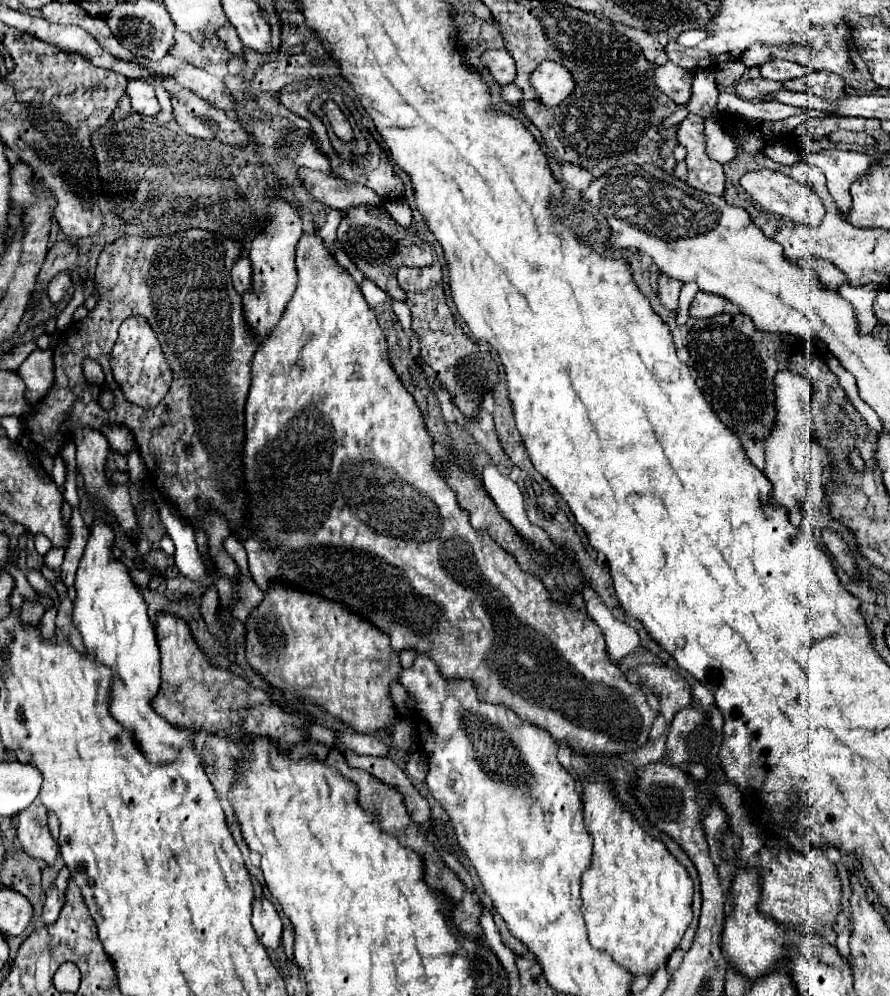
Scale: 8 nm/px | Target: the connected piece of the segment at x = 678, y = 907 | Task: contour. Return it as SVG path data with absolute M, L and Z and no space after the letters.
M604 772L584 780L582 804L594 844L590 866L580 878L590 944L608 952L628 972L650 976L678 948L692 920L694 884L664 842L652 838L622 806Z

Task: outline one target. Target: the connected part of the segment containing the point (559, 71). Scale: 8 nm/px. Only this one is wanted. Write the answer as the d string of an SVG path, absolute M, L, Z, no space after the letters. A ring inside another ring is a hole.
M542 62L532 72L530 84L532 84L538 100L542 100L546 106L556 106L566 96L570 96L570 90L574 88L576 82L572 80L572 74L568 70L564 70L560 64ZM546 68L548 68L548 72L546 72Z

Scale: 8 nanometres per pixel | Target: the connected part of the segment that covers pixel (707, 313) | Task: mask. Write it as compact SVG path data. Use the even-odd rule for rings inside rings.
M698 292L690 304L690 318L710 318L724 312L728 302L716 296L708 296L708 292Z

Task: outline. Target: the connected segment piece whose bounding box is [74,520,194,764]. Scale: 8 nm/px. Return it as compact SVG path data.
M94 520L84 554L78 564L76 582L74 582L74 588L76 588L74 624L78 626L84 646L94 656L94 660L100 660L112 668L114 686L112 686L110 708L112 708L112 714L116 716L116 720L132 732L132 736L136 738L136 742L140 744L140 748L144 750L148 760L152 760L152 764L172 762L176 758L176 752L180 750L180 746L188 740L194 740L194 736L190 736L190 730L172 726L170 722L166 722L152 710L150 698L156 694L156 688L160 688L160 652L158 652L158 644L156 644L156 632L146 614L146 602L142 598L142 592L132 582L128 568L120 560L114 558L112 546L114 546L114 528L110 524L106 524L104 520Z

